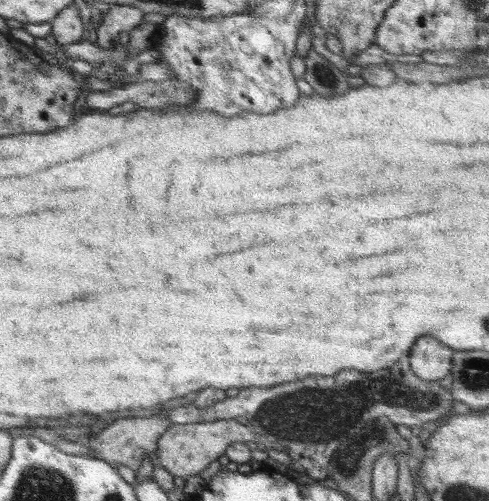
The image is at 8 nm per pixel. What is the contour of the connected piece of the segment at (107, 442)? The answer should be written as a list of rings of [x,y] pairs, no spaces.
[[[166,416],[118,418],[88,441],[88,446],[92,452],[88,457],[108,462],[109,465],[114,465],[115,468],[122,465],[136,471],[147,456],[155,454],[158,439],[171,425]]]

